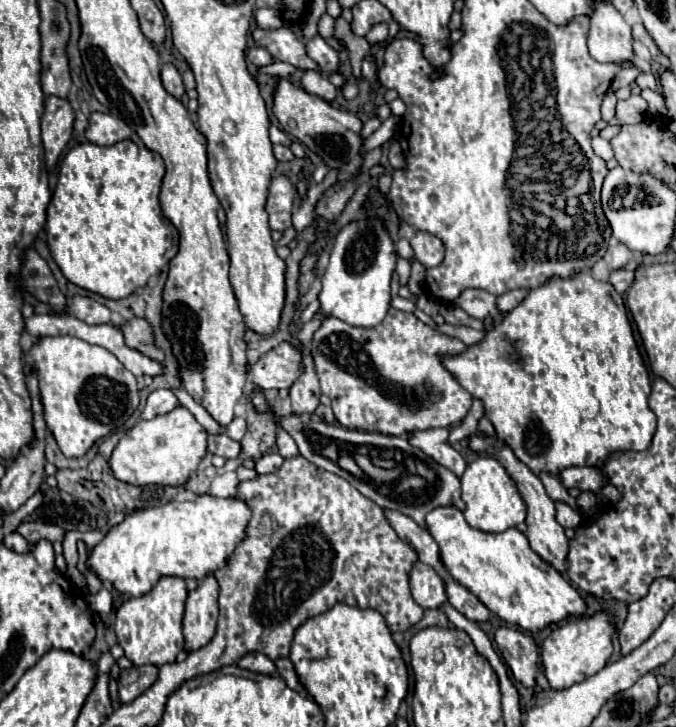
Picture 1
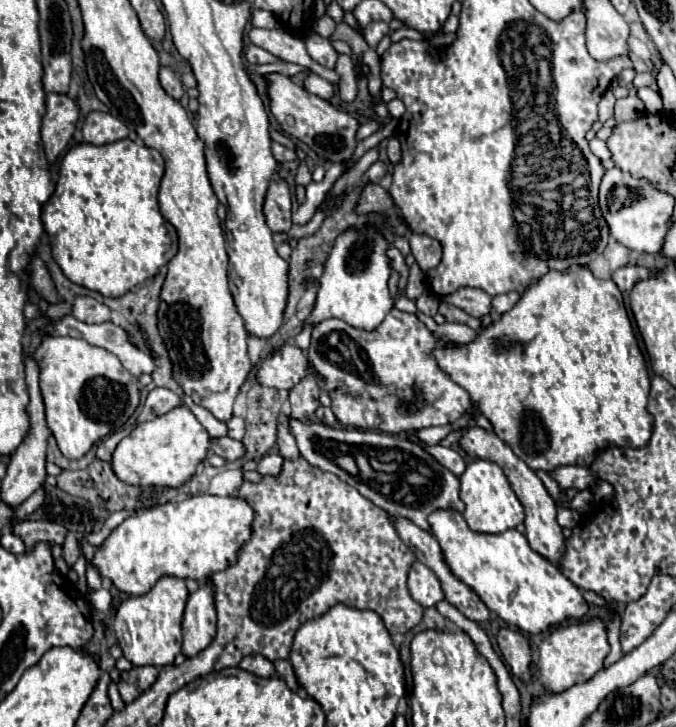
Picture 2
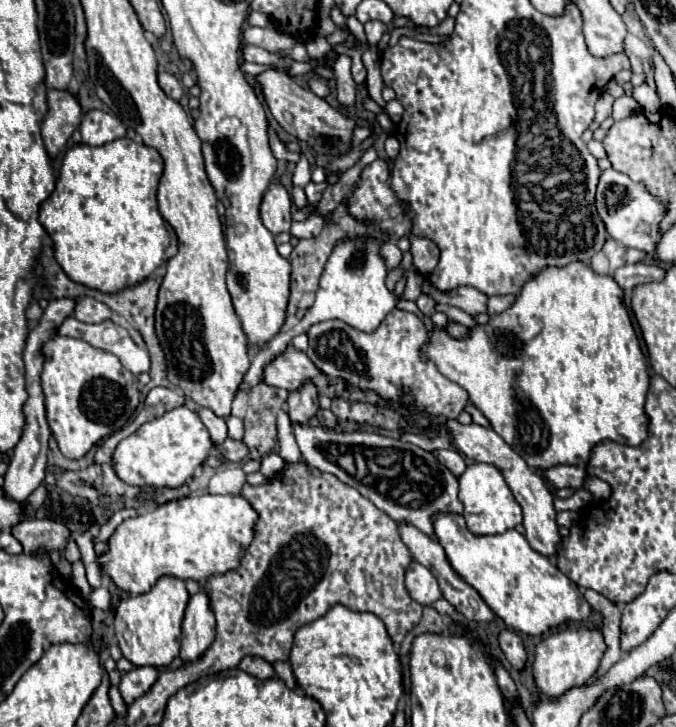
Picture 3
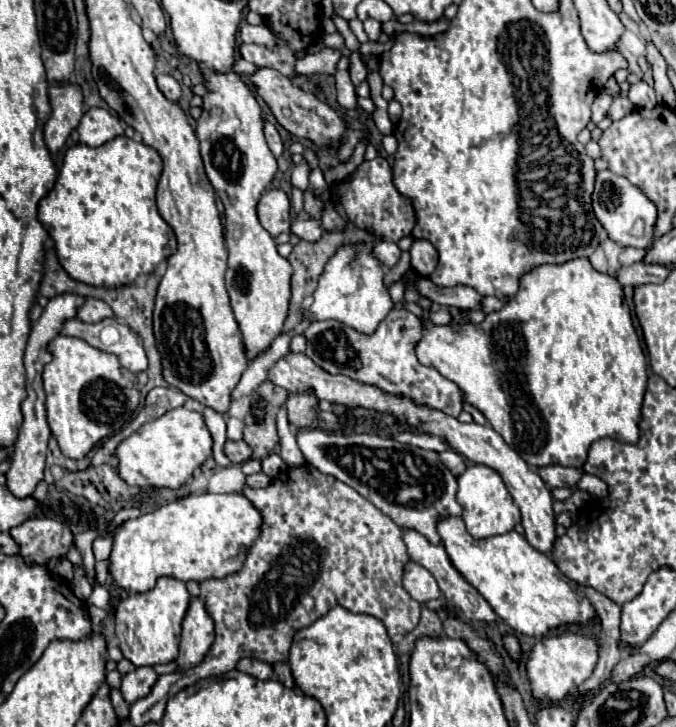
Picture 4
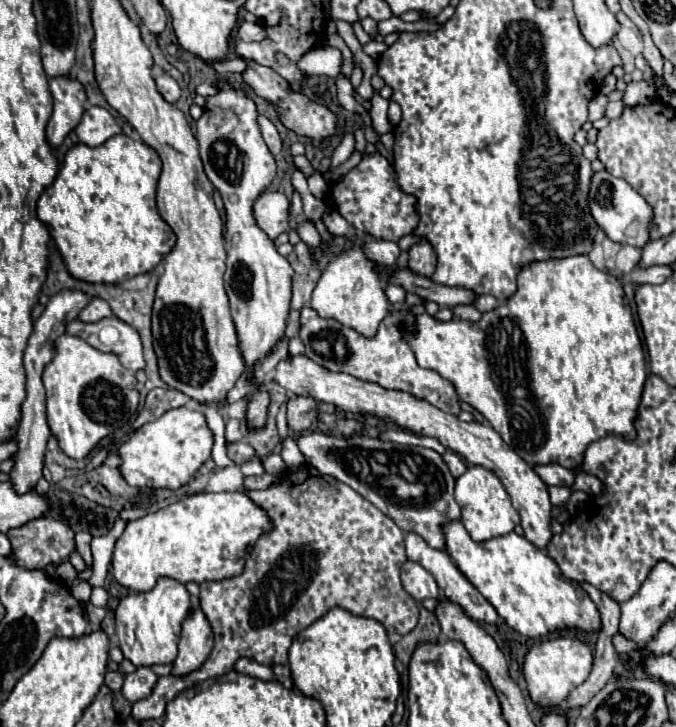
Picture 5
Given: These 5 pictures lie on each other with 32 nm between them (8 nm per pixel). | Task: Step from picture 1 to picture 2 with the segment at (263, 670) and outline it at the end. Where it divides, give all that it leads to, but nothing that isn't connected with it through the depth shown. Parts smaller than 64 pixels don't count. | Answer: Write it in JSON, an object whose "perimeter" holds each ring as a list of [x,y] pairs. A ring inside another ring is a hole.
{"perimeter":[[[256,654],[256,656],[246,656],[242,662],[240,662],[240,668],[250,672],[250,674],[260,674],[260,678],[270,678],[276,674],[274,666],[270,660],[266,660],[264,656]]]}

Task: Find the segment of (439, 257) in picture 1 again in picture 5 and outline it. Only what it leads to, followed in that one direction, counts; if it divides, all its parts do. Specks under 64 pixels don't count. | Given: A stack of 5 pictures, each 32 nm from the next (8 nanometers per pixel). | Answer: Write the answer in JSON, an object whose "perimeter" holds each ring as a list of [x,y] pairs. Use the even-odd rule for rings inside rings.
{"perimeter":[[[420,242],[420,244],[414,244],[410,250],[408,250],[408,268],[418,274],[418,276],[426,276],[430,278],[434,274],[434,268],[436,268],[436,252],[434,248],[430,246],[430,242]]]}

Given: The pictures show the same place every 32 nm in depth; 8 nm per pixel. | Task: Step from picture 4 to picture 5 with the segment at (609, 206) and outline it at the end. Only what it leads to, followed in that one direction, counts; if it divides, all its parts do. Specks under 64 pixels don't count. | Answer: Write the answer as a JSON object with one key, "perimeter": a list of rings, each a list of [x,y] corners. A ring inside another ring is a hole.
{"perimeter":[[[606,170],[594,172],[588,192],[588,208],[592,218],[596,218],[596,224],[606,232],[610,240],[636,248],[642,248],[648,242],[648,222],[652,218],[652,208],[626,180],[616,178]]]}

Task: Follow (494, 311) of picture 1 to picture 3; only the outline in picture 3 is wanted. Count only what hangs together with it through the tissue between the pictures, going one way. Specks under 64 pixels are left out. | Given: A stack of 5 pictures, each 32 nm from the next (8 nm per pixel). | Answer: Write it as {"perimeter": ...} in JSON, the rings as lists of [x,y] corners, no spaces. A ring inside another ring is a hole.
{"perimeter":[[[424,280],[422,292],[432,296],[436,300],[436,304],[450,304],[450,306],[456,306],[456,308],[472,314],[472,316],[486,312],[488,296],[478,292],[476,288],[470,288],[470,286],[458,286],[456,290],[442,292],[442,290],[436,290],[428,280]]]}

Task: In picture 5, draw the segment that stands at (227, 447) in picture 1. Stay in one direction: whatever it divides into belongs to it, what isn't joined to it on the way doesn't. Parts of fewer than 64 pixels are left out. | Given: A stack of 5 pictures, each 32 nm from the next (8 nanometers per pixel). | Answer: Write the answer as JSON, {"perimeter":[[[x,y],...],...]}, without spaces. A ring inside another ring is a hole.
{"perimeter":[[[240,440],[236,444],[228,444],[228,456],[238,464],[246,464],[248,460],[258,460],[256,458],[256,452],[252,450],[252,446],[246,442],[246,440]]]}

